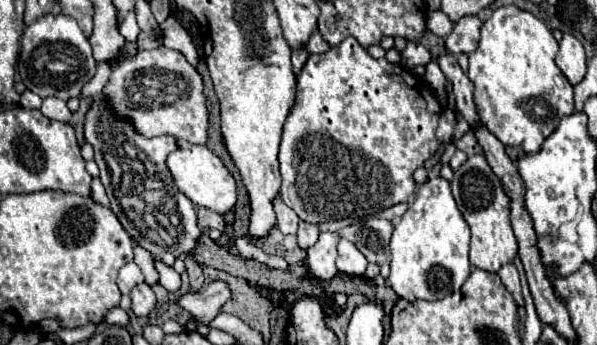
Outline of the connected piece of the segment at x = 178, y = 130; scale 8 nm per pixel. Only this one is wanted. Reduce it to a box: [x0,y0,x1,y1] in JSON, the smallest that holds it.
[103,47,207,145]

